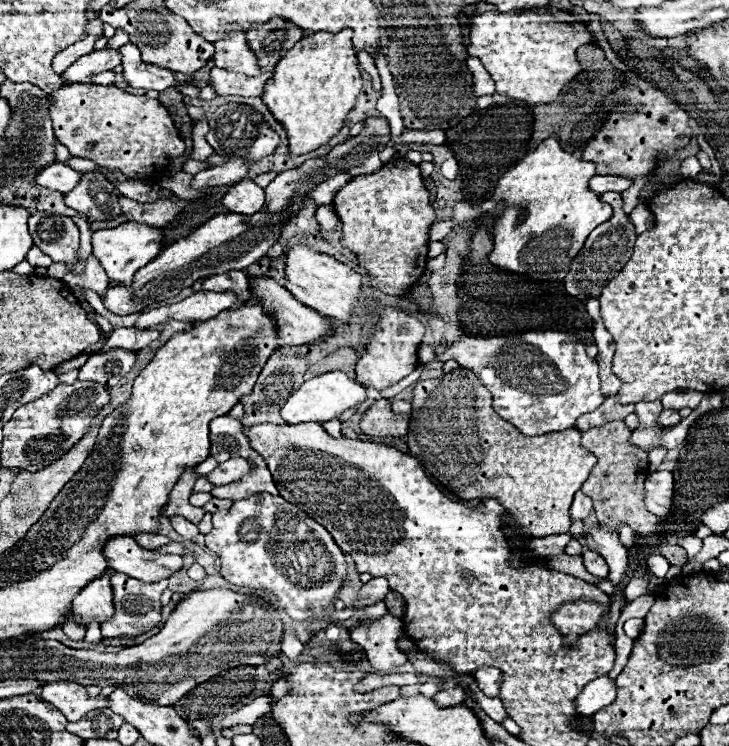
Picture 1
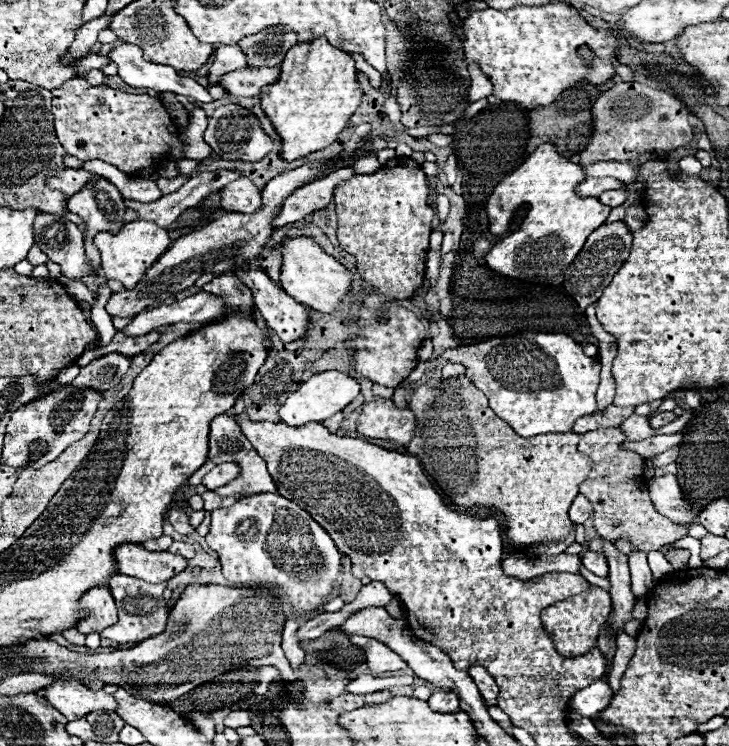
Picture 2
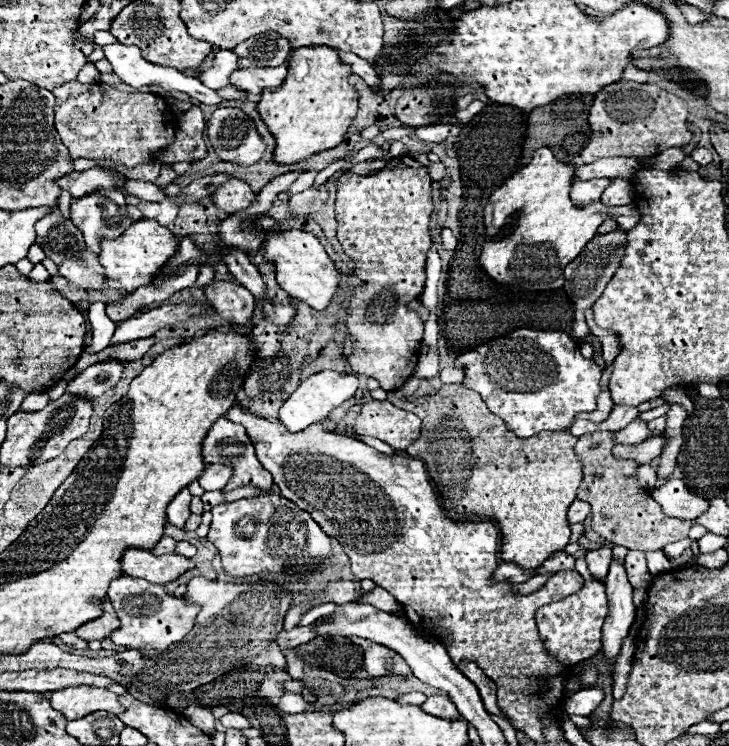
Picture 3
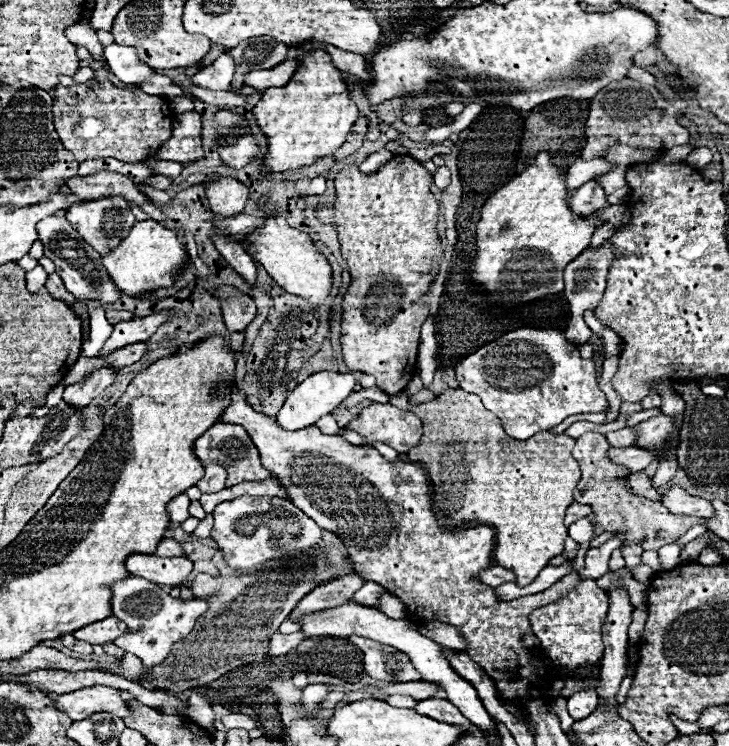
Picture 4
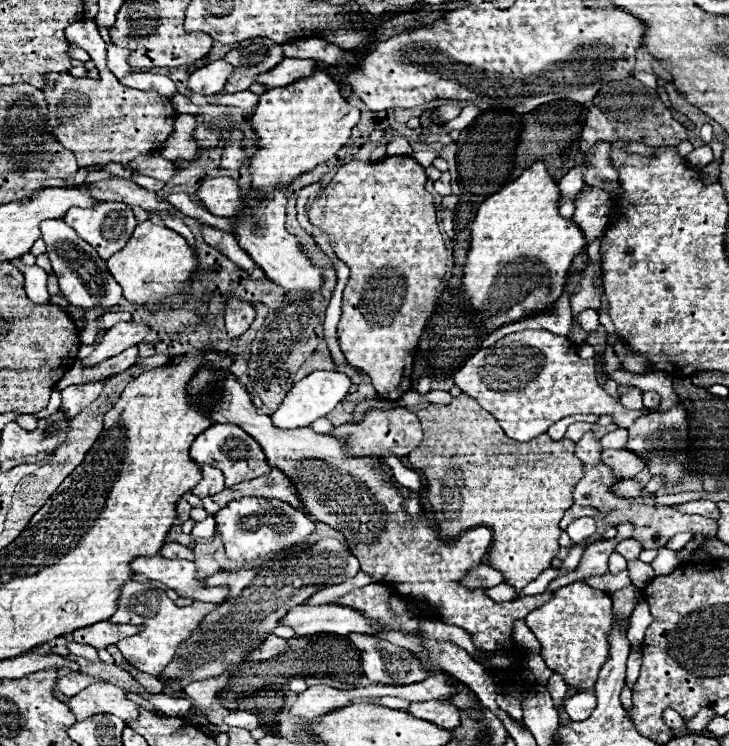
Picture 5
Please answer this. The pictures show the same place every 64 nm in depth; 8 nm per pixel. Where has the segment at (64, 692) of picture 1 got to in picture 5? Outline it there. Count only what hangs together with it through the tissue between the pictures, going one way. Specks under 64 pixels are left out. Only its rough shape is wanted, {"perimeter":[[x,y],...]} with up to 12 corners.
{"perimeter":[[90,684],[66,704],[76,720],[114,714],[138,718],[138,704],[126,690]]}

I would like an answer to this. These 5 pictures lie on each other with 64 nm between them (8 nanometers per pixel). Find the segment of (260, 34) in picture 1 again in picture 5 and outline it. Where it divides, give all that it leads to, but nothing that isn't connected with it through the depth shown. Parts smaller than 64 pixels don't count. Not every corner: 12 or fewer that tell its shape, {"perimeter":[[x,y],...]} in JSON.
{"perimeter":[[268,38],[240,42],[226,54],[234,66],[224,92],[246,90],[278,66],[282,46]]}

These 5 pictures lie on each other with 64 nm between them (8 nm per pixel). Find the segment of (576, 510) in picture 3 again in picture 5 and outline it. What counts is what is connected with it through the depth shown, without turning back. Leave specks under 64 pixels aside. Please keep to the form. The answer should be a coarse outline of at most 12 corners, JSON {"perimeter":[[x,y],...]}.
{"perimeter":[[574,504],[562,518],[560,526],[566,528],[576,518],[598,516],[598,510]]}

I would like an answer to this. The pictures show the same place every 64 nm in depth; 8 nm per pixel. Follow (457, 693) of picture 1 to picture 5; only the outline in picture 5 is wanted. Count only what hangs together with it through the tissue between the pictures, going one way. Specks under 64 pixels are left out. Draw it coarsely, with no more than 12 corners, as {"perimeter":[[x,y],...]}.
{"perimeter":[[442,700],[414,702],[410,716],[454,728],[460,710]]}

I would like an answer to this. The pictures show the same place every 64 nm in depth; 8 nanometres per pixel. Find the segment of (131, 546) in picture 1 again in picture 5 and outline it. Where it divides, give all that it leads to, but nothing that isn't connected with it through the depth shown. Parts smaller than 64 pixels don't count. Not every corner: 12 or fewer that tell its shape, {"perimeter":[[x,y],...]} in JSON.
{"perimeter":[[134,558],[130,568],[180,596],[222,604],[224,586],[206,588],[190,560]]}

